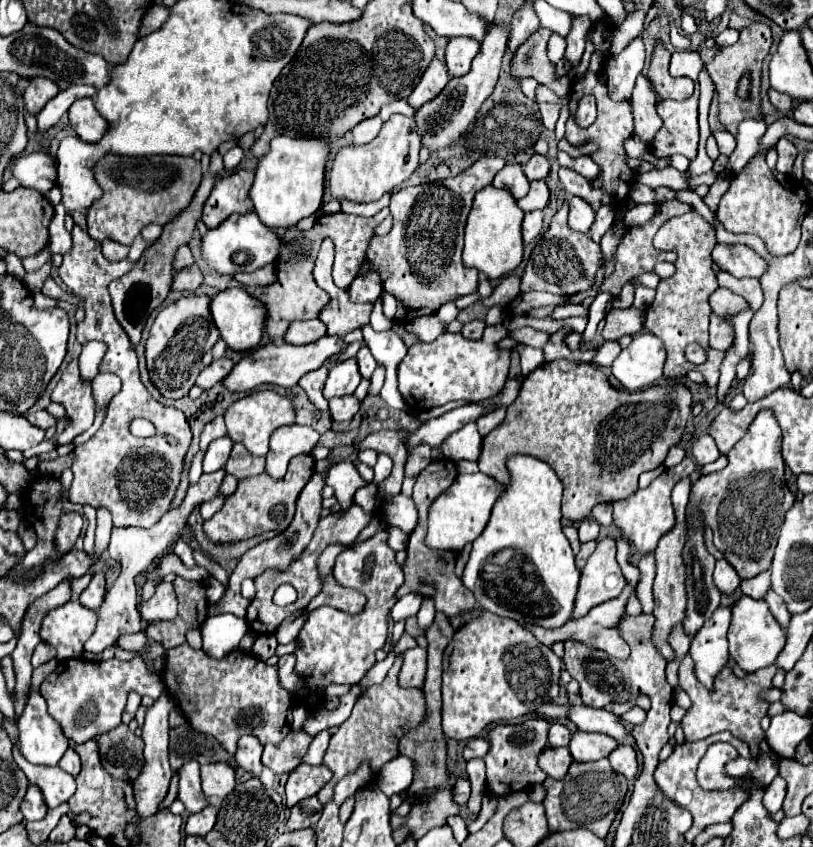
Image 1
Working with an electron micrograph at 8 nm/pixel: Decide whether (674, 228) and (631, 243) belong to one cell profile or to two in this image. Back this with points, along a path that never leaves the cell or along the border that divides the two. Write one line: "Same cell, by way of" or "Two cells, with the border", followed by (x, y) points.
Two cells, with the border (674, 262), (676, 261), (676, 253), (656, 249), (653, 239), (657, 231), (669, 219), (688, 213), (691, 207)

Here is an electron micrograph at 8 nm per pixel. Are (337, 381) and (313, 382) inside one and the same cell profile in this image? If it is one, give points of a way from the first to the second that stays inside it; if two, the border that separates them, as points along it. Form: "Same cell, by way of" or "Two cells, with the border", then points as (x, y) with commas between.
Two cells, with the border (328, 400), (323, 395), (323, 387), (325, 386), (325, 381), (327, 380), (329, 374), (329, 368)

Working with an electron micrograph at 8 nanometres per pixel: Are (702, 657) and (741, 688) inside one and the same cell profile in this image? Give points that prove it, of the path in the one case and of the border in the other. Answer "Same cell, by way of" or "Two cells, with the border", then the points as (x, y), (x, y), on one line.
Two cells, with the border (688, 654), (693, 660), (697, 679), (708, 690), (714, 688), (717, 675), (727, 666)

